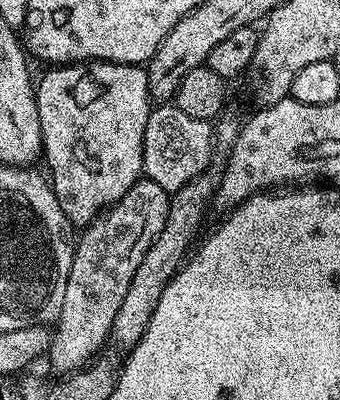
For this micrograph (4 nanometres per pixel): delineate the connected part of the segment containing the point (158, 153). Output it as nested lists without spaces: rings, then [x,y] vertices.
[[[160,104],[153,109],[146,120],[142,160],[143,177],[149,178],[169,192],[182,188],[194,176],[198,176],[213,165],[214,126],[212,122],[194,120],[186,116],[175,104]]]

